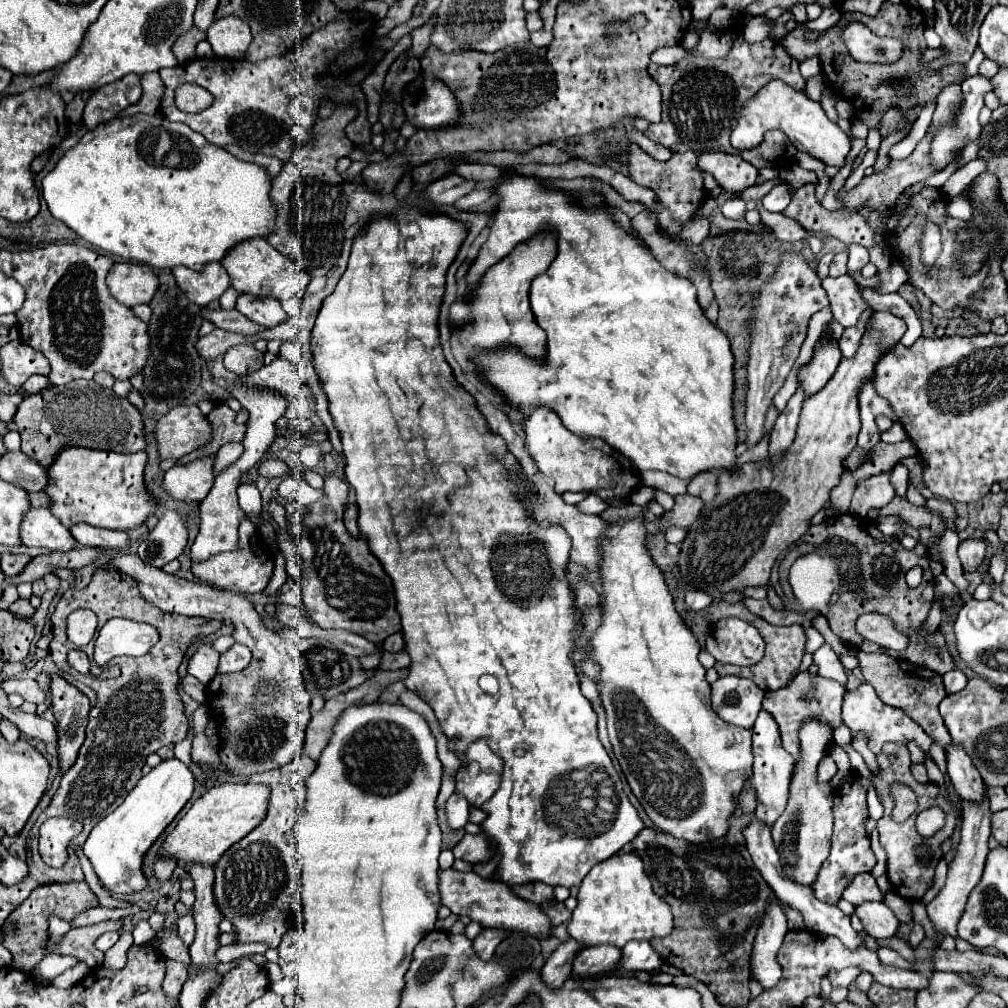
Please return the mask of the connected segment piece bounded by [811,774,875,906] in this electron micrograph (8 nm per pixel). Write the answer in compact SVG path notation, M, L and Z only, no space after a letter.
M851 774L837 790L835 790L835 804L833 804L833 818L835 818L835 828L833 828L833 846L829 858L823 862L819 868L819 874L815 882L811 884L813 896L821 902L827 904L837 904L841 900L843 890L853 882L857 874L871 872L875 866L875 854L871 852L867 830L865 830L865 820L869 818L867 810L867 792L859 780L857 774Z

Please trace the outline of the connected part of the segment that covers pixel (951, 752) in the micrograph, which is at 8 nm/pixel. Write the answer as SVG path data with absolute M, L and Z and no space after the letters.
M951 744L947 748L947 774L951 778L955 792L961 796L961 800L967 800L967 802L985 800L987 786L983 784L971 758L967 758L967 752L957 744Z

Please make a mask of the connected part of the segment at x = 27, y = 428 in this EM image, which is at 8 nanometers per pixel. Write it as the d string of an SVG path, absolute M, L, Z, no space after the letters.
M89 382L83 386L77 386L75 392L67 386L59 386L59 388L49 388L49 390L41 390L39 394L27 396L23 398L23 402L19 404L19 410L15 414L15 424L19 426L19 434L21 434L21 450L35 458L37 462L41 462L45 468L53 464L53 460L57 458L57 454L67 448L67 446L81 446L81 448L91 448L91 450L113 450L113 452L139 452L147 448L147 440L145 440L145 426L143 426L143 418L139 414L139 410L125 398L119 398L111 388L103 388L97 382Z

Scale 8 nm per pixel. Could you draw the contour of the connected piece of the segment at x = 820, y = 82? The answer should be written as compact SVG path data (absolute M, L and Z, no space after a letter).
M817 74L817 76L811 76L807 80L807 88L805 88L805 94L811 96L813 100L819 100L821 98L821 90L825 88L825 78L823 74Z

